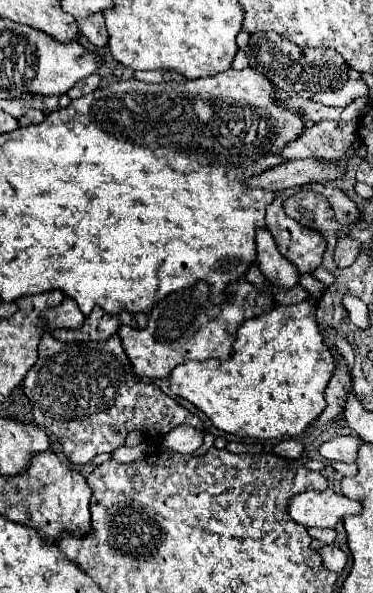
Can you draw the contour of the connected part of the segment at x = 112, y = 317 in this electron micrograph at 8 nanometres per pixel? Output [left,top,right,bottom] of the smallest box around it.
[49,308,125,340]

